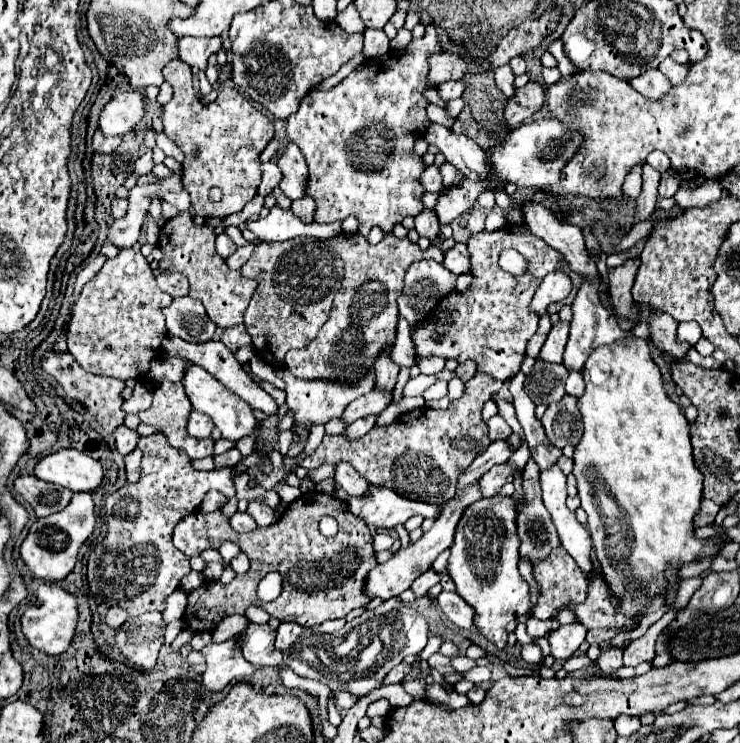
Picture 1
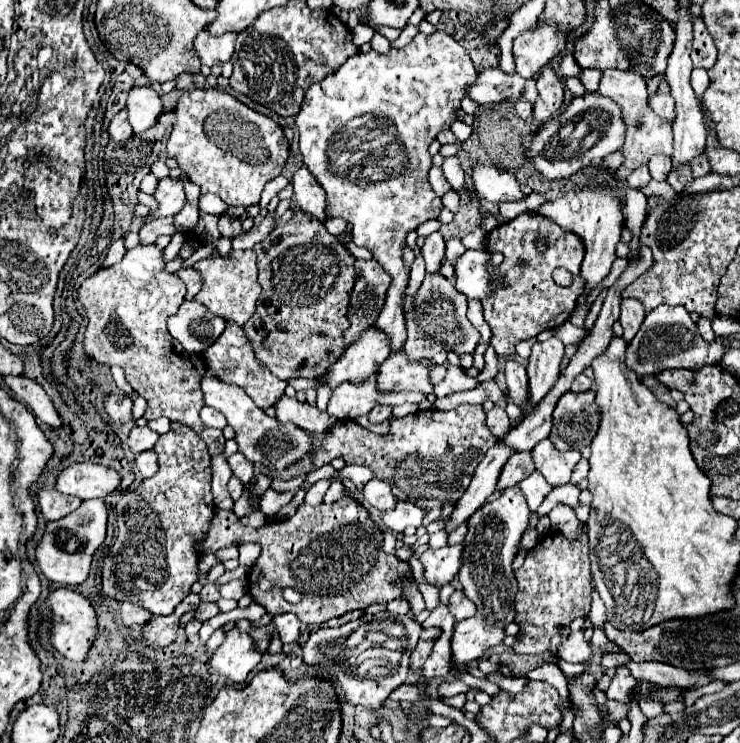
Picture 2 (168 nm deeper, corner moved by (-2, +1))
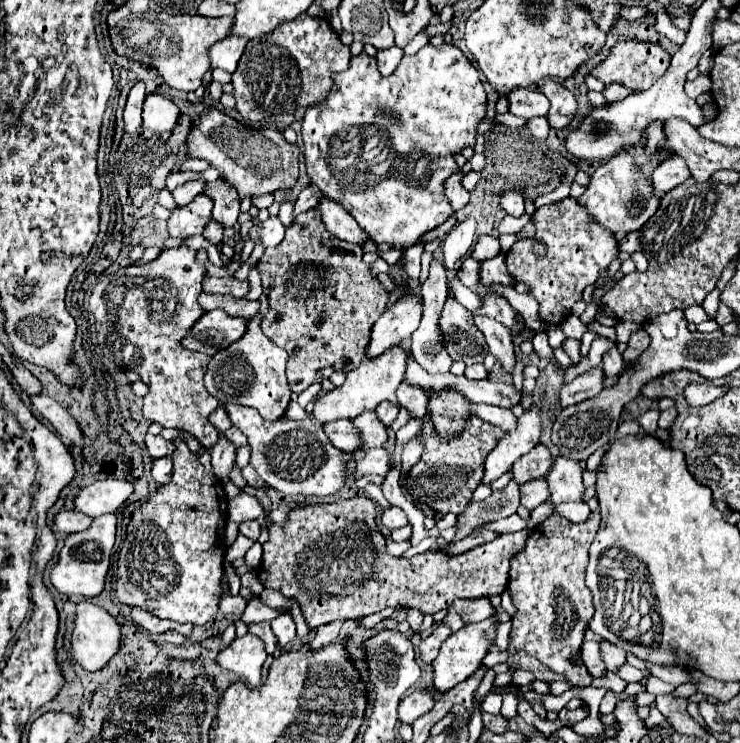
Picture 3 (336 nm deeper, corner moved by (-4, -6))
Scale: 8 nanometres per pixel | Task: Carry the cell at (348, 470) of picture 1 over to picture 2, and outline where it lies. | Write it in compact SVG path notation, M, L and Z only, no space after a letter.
M372 478L370 482L366 482L362 488L362 494L374 508L378 508L382 512L394 508L394 504L396 504L396 498L394 498L390 486L378 478Z

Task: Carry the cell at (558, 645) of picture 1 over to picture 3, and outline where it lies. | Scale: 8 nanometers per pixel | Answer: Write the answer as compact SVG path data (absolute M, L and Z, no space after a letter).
M584 641L582 645L582 661L586 669L590 671L592 677L604 677L606 675L606 665L600 655L600 647L596 641Z

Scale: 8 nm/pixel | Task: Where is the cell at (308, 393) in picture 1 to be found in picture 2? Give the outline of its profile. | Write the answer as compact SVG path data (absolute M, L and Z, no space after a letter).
M372 326L344 352L336 364L332 364L332 368L328 368L328 372L324 372L324 376L316 378L318 386L330 386L334 390L344 382L362 384L368 376L378 372L380 364L388 358L388 352L388 338Z

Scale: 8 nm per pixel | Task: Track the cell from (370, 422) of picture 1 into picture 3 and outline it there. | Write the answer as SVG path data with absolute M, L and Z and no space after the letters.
M390 401L380 403L380 405L376 407L376 413L378 413L380 421L382 421L386 427L390 427L390 425L392 425L392 421L394 421L394 419L396 419L396 415L398 415L398 411L400 411L400 407L398 407L396 403L390 403Z

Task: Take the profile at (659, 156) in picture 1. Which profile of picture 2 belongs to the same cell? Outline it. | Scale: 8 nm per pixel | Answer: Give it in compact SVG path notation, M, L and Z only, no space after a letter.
M664 154L652 156L650 162L648 162L648 168L650 168L650 176L652 176L654 180L666 180L668 172L672 170L670 156L664 156Z

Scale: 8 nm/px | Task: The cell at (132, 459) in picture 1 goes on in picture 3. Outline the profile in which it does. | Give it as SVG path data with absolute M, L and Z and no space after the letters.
M172 457L154 459L154 463L152 463L152 477L160 485L164 485L164 483L170 483L170 475L172 475Z

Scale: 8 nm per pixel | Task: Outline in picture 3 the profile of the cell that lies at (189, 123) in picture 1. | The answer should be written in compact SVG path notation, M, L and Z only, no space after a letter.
M206 109L200 115L200 119L196 121L196 125L192 127L192 131L188 135L188 155L192 159L204 159L212 167L216 167L222 173L222 179L226 179L228 183L232 183L238 189L240 199L244 199L246 195L256 197L256 195L264 195L264 193L274 193L278 189L292 189L294 183L298 181L298 155L300 155L298 145L288 143L284 139L284 135L276 129L246 127L218 109Z

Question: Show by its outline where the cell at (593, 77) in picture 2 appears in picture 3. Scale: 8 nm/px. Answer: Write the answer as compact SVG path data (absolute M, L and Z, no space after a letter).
M608 85L606 91L604 91L604 97L606 97L608 101L614 101L614 99L624 99L628 93L630 93L630 91L628 91L626 87L622 87L622 85Z

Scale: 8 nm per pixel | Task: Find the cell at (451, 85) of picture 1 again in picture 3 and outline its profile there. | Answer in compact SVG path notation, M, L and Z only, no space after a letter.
M514 89L508 95L510 101L510 113L532 119L532 117L546 117L550 111L550 101L542 91L532 89Z

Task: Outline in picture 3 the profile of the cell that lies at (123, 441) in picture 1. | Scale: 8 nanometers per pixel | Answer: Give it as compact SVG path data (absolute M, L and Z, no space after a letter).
M146 435L146 449L152 459L158 459L158 457L172 455L176 447L172 441L164 441L160 435Z

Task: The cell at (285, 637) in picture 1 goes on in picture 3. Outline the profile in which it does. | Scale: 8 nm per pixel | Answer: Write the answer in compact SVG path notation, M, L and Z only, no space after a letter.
M284 613L278 619L274 619L272 621L272 631L274 631L280 647L284 647L286 643L290 643L296 637L296 625L294 625L292 615L290 613Z

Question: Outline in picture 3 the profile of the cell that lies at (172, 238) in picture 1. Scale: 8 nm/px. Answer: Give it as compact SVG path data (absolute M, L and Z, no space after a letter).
M200 293L198 303L206 309L224 309L228 315L234 317L244 317L244 319L252 319L258 313L258 301L250 301L246 297L236 299L232 295L210 295L210 293Z

